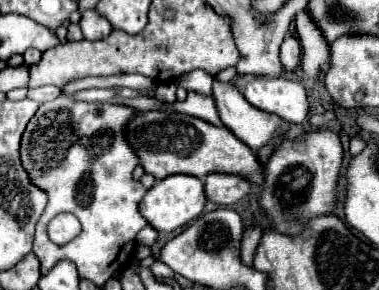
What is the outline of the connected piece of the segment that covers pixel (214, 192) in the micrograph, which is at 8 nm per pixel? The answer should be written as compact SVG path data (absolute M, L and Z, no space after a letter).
M213 172L205 178L205 196L207 200L221 204L221 206L231 206L237 200L241 200L251 188L251 182L243 176L235 174L219 174Z

